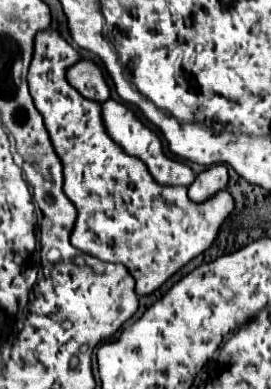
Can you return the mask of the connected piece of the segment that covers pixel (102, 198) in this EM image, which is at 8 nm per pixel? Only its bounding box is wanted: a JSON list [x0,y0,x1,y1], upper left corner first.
[28,28,232,296]

